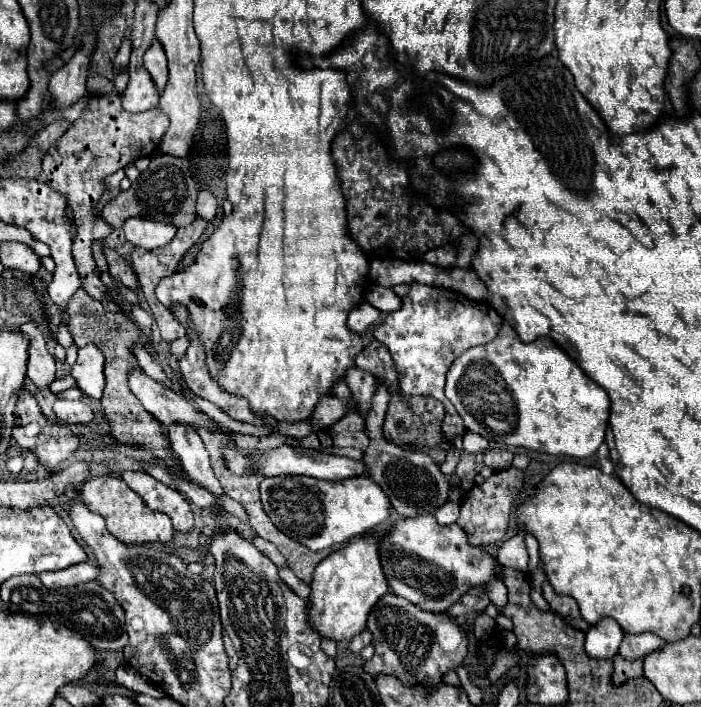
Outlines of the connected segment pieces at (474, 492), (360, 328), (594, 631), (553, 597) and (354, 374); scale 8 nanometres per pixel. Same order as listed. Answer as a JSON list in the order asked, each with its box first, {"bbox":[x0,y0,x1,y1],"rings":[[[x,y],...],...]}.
[{"bbox":[457,467,525,547],"rings":[[[509,467],[509,469],[493,473],[483,485],[475,485],[473,489],[465,493],[461,501],[461,515],[457,519],[457,525],[465,529],[471,545],[487,547],[487,545],[495,545],[503,541],[507,533],[511,505],[515,505],[517,497],[523,491],[523,479],[525,479],[525,473],[521,469]]]},{"bbox":[347,303,381,333],"rings":[[[365,303],[355,307],[351,313],[349,313],[349,319],[347,319],[347,325],[351,331],[357,331],[357,333],[363,333],[367,327],[371,327],[377,319],[379,319],[381,311],[377,311],[371,303]]]},{"bbox":[585,619,623,659],"rings":[[[603,619],[601,623],[597,623],[597,627],[589,625],[589,629],[585,631],[585,651],[595,659],[611,659],[613,655],[617,655],[621,639],[623,631],[621,627],[617,627],[617,621]]]},{"bbox":[543,581,581,619],"rings":[[[548,581],[543,583],[543,597],[547,599],[547,603],[549,603],[559,615],[569,615],[569,617],[573,617],[573,619],[581,617],[581,611],[579,611],[579,607],[577,607],[577,601],[575,601],[573,597],[569,597],[569,595],[557,595],[557,593],[553,593],[553,587],[551,587],[551,583]]]},{"bbox":[345,367,377,413],"rings":[[[353,367],[353,369],[347,371],[345,383],[351,389],[351,395],[357,403],[357,409],[361,413],[369,413],[371,411],[371,399],[373,399],[375,389],[377,389],[377,379],[371,373]]]}]

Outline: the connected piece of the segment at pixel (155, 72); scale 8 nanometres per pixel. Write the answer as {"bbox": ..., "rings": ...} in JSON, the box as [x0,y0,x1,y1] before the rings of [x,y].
{"bbox":[143,39,167,89],"rings":[[[153,39],[151,47],[143,55],[143,61],[145,61],[145,69],[151,73],[157,87],[163,89],[167,83],[167,57],[159,39]]]}

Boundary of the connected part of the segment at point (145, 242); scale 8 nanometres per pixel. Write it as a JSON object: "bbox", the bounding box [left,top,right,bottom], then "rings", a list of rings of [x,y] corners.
{"bbox":[123,219,177,251],"rings":[[[127,219],[123,229],[125,229],[125,237],[131,245],[143,247],[147,251],[167,245],[173,239],[173,235],[177,233],[177,227],[173,227],[169,223],[157,223],[151,219]]]}

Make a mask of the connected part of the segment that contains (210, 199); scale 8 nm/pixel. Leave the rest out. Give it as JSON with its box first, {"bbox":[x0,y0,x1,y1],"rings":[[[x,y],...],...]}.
{"bbox":[197,189,219,221],"rings":[[[201,189],[199,199],[197,199],[197,213],[203,219],[211,221],[215,217],[215,213],[217,213],[217,207],[219,207],[219,203],[217,203],[215,195],[211,191],[207,191],[207,189]]]}

